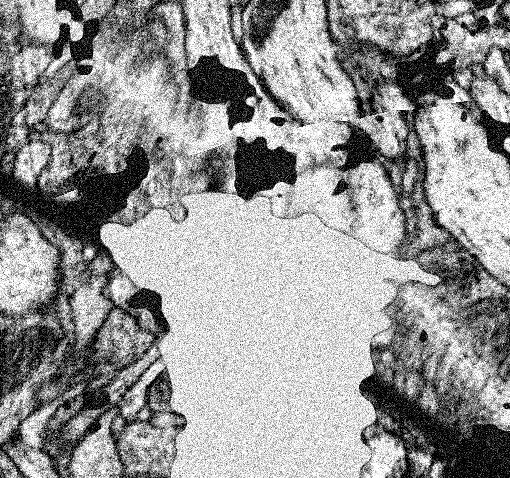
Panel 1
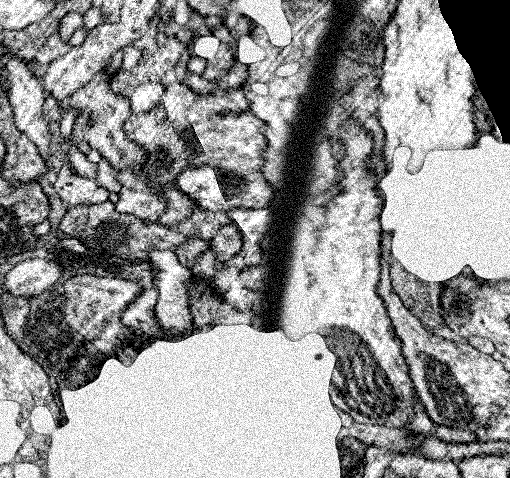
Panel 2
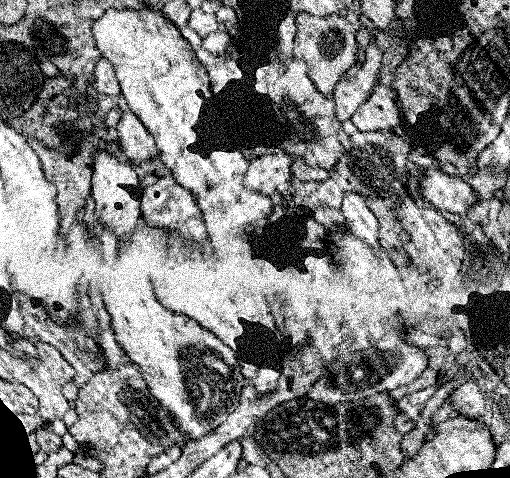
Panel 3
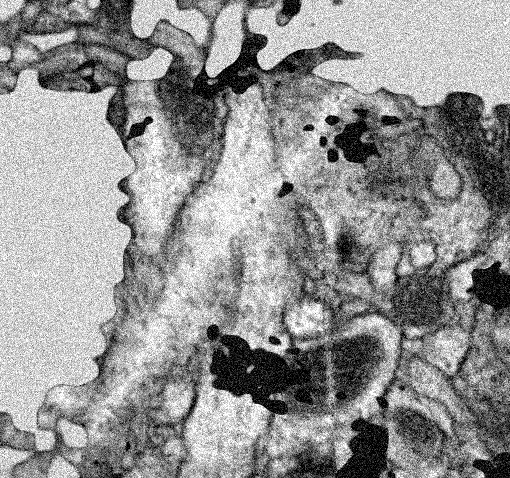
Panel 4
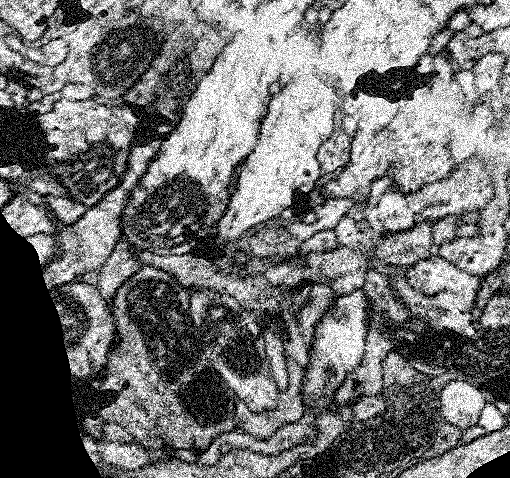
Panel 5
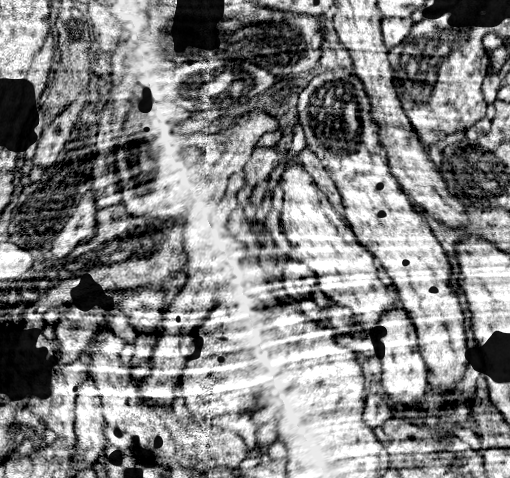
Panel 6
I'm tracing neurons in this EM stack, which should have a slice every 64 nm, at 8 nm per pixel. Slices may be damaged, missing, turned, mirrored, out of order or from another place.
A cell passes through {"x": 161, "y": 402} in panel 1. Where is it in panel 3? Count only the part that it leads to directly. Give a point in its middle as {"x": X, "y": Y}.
{"x": 327, "y": 46}

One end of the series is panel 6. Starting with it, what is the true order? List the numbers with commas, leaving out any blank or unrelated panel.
6, 5, 2, 3, 4, 1

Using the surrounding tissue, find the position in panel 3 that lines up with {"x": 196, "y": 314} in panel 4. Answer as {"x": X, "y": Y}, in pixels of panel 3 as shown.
{"x": 160, "y": 215}

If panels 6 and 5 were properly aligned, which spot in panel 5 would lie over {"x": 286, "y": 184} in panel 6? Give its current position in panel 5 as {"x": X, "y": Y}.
{"x": 265, "y": 207}

